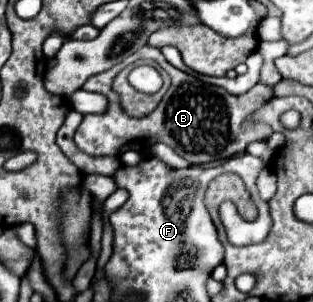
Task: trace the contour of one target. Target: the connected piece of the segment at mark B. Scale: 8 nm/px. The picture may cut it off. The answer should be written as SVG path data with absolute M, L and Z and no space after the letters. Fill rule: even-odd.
M151 46L139 48L135 54L131 54L129 58L125 58L111 70L89 78L83 88L89 92L109 96L109 106L106 112L83 116L83 122L79 124L79 128L75 132L75 142L79 144L79 148L83 152L87 152L91 156L121 156L127 150L147 152L153 144L163 142L163 144L171 146L179 156L187 158L191 164L209 164L215 160L227 160L235 154L243 154L251 142L265 142L273 134L273 130L269 126L245 124L245 118L251 112L255 112L255 108L263 106L265 102L275 98L273 86L257 84L249 92L245 92L241 96L233 96L223 88L201 84L195 76L173 68L163 58L163 54ZM135 60L155 60L171 76L171 90L167 90L167 94L163 96L159 106L143 118L127 116L121 108L119 96L111 88L115 74L119 74L125 66L133 64Z

